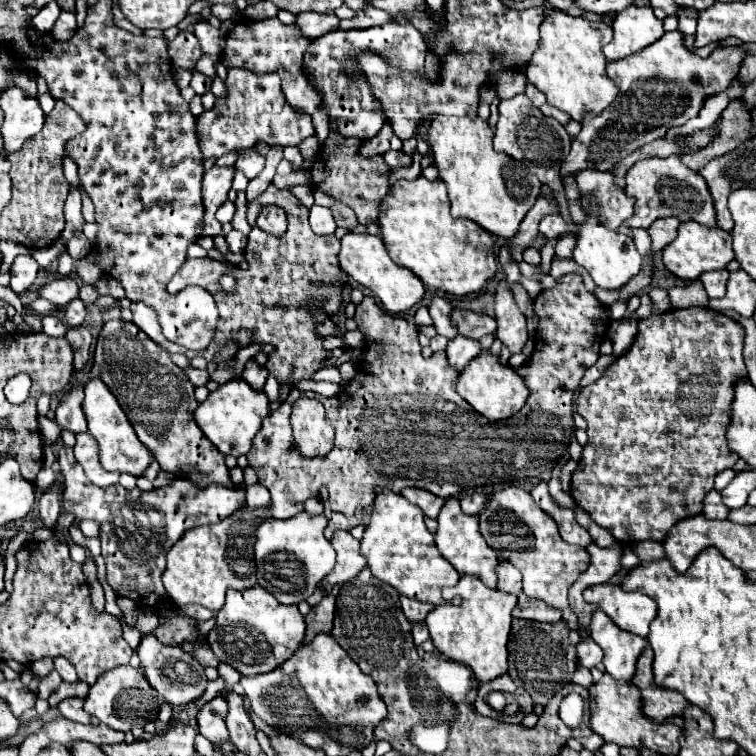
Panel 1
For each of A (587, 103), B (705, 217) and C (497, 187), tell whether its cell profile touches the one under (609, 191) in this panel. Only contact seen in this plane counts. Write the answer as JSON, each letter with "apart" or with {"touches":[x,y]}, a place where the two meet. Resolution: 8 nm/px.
{"A":"apart","B":{"touches":[634,203]},"C":"apart"}

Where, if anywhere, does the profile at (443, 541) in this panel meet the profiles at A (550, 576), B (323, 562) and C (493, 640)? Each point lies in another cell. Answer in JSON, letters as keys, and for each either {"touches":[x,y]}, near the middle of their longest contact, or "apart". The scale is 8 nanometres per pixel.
{"A":{"touches":[485,539]},"B":"apart","C":{"touches":[481,580]}}

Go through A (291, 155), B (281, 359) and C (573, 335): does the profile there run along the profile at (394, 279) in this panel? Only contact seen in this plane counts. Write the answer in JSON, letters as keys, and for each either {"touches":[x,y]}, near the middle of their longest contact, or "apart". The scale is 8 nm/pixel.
{"A":"apart","B":{"touches":[339,253]},"C":{"touches":[383,308]}}

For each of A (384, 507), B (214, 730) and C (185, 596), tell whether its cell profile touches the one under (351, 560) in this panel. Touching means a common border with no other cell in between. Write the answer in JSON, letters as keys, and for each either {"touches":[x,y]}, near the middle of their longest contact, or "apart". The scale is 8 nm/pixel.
{"A":{"touches":[362,553]},"B":"apart","C":"apart"}

